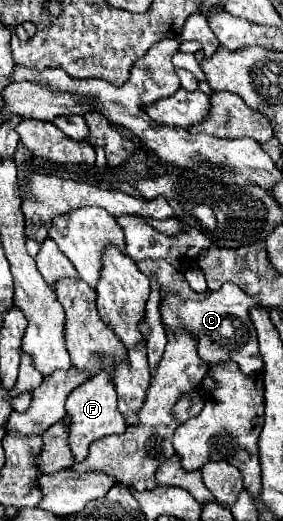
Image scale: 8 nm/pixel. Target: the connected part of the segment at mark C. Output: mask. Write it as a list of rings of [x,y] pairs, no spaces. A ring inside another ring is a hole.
[[[225,282],[219,290],[209,290],[203,300],[181,300],[175,294],[167,294],[161,304],[161,322],[169,334],[175,334],[177,330],[189,330],[197,338],[197,352],[199,358],[205,360],[205,364],[223,364],[223,362],[235,362],[241,372],[253,374],[261,372],[263,360],[257,348],[257,334],[253,328],[253,322],[249,320],[249,308],[257,306],[251,296],[241,292],[235,284]]]

